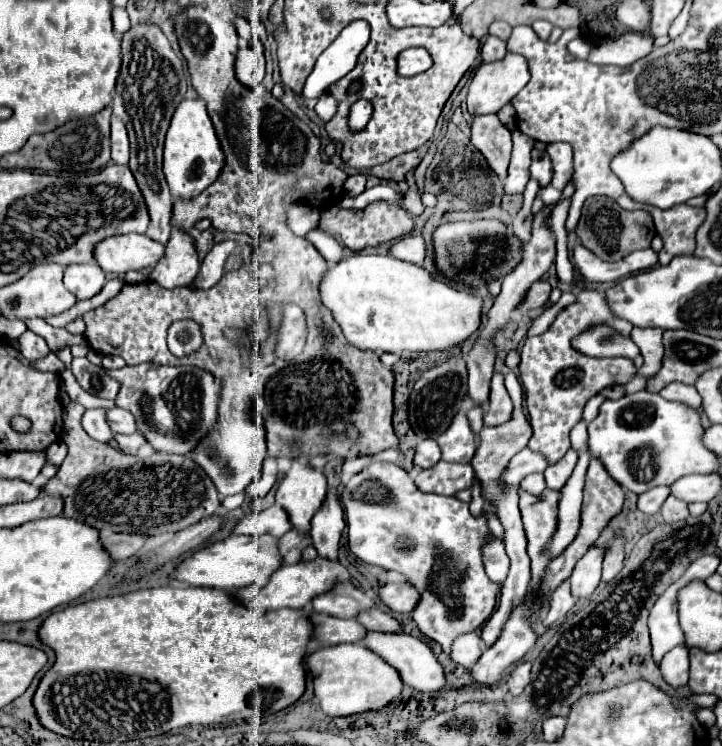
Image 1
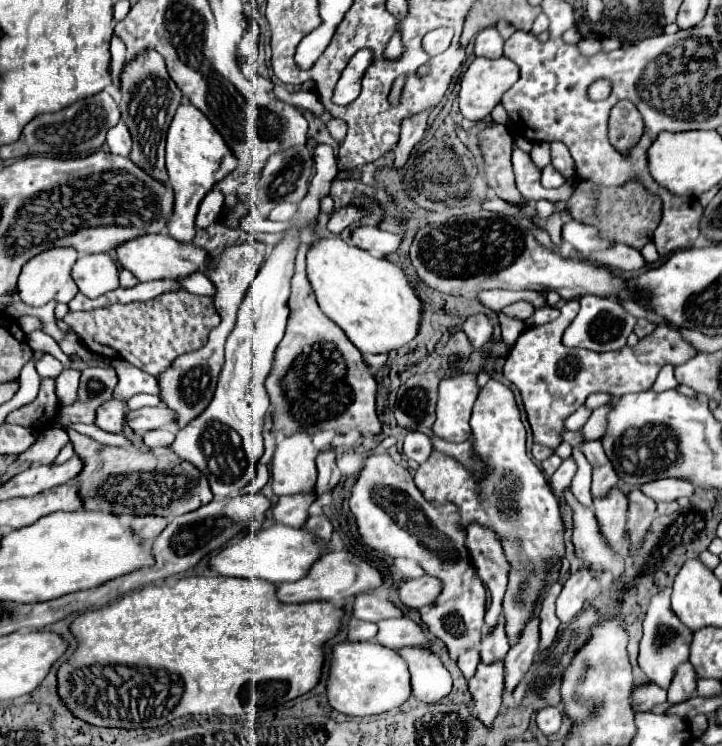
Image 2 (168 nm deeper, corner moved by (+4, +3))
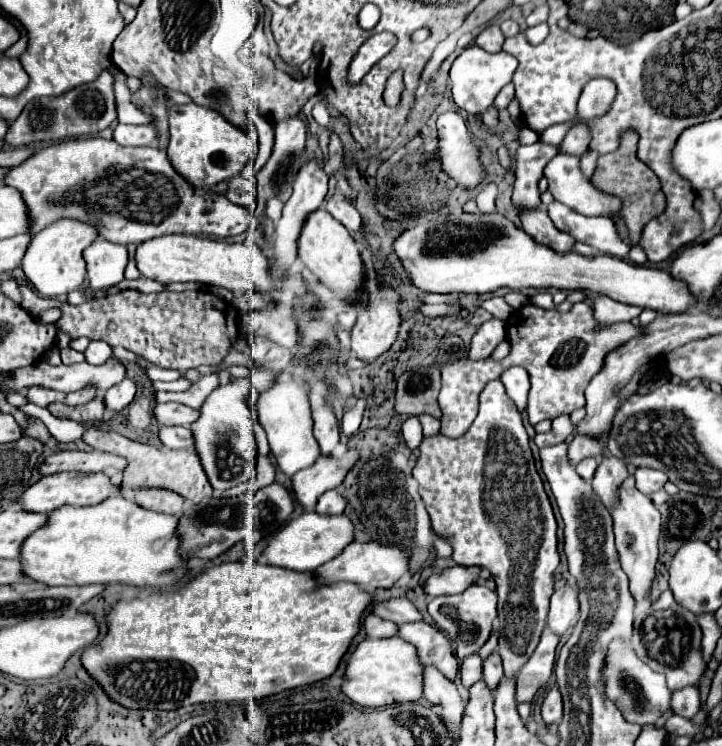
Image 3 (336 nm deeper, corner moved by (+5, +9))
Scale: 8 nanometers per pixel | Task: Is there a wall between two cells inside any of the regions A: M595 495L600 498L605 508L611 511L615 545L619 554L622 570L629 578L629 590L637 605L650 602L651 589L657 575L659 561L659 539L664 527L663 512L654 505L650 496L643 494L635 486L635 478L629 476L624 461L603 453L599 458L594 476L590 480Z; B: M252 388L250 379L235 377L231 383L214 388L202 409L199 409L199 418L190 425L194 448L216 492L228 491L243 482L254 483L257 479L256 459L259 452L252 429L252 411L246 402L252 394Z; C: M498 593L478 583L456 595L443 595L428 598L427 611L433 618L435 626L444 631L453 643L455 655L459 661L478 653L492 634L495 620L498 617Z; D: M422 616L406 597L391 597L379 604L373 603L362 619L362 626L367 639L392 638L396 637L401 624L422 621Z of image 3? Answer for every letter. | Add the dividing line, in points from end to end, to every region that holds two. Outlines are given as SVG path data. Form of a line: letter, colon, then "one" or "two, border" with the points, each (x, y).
A: two, border (628, 474), (616, 491), (617, 500), (611, 510)
B: one
C: one
D: two, border (370, 612), (384, 619), (391, 620), (398, 627)

